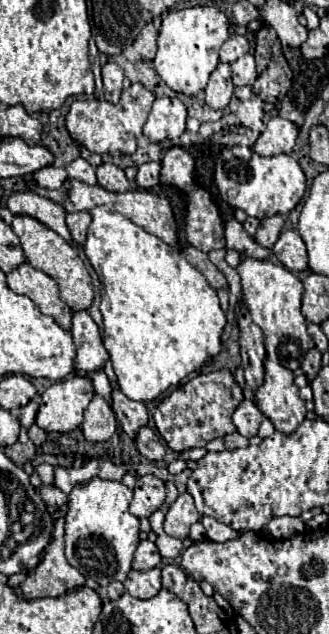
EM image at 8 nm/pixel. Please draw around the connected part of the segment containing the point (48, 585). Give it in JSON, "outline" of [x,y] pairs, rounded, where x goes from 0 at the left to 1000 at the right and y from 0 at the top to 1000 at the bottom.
{"outline":[[[179,817],[167,823],[161,852],[137,868],[125,890],[88,902],[76,918],[58,924],[52,937],[82,943],[137,943],[137,940],[179,940],[204,931],[240,927],[258,921],[258,912],[204,890],[191,874],[191,826],[198,820]]]}

